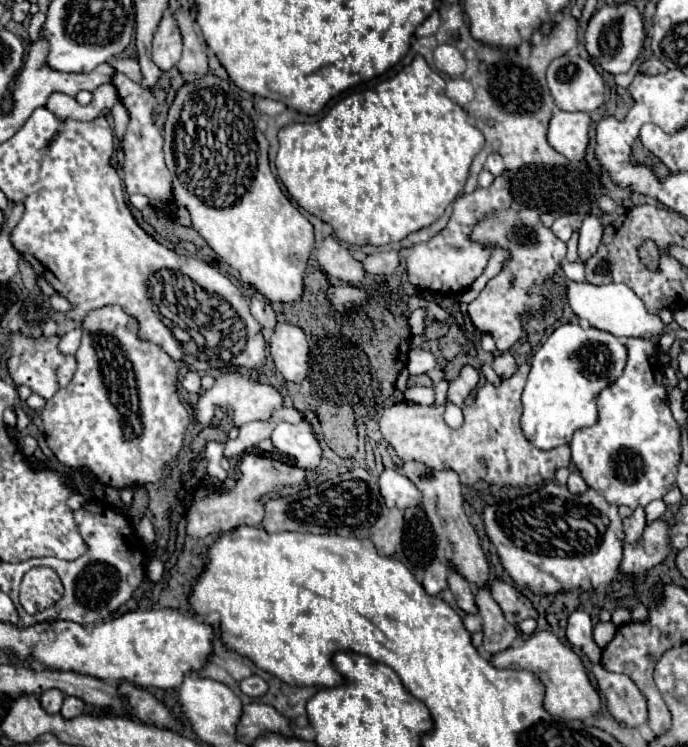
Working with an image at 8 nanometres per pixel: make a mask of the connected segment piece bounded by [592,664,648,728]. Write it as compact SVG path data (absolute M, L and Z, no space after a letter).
M592 664L592 674L606 698L606 708L618 722L632 728L648 722L646 700L626 674L608 672L600 664Z

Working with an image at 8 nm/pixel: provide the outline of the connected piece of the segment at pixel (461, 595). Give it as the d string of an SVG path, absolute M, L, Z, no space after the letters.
M450 566L448 586L450 586L452 594L454 594L456 600L458 600L458 606L460 606L464 612L470 612L470 614L476 614L476 612L478 612L478 608L476 608L476 604L474 604L474 594L472 594L472 588L470 588L468 580L466 580L454 566Z

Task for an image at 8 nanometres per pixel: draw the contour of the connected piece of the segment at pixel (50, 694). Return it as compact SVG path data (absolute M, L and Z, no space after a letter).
M46 690L40 698L40 704L42 708L48 712L48 714L58 714L60 712L60 706L62 706L62 700L64 700L64 694L58 692L58 690Z

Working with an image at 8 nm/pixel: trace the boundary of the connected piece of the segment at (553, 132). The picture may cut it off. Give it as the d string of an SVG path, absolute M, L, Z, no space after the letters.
M556 110L548 126L550 146L572 162L580 162L588 148L590 116L584 112Z

